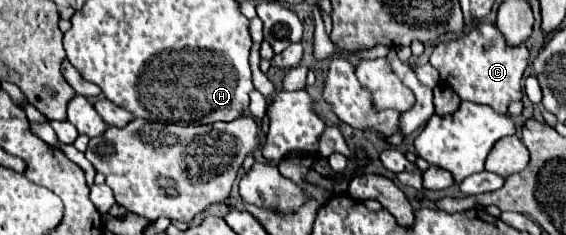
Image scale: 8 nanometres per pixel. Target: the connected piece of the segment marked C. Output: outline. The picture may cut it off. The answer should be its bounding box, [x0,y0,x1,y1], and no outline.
[430,22,530,114]

